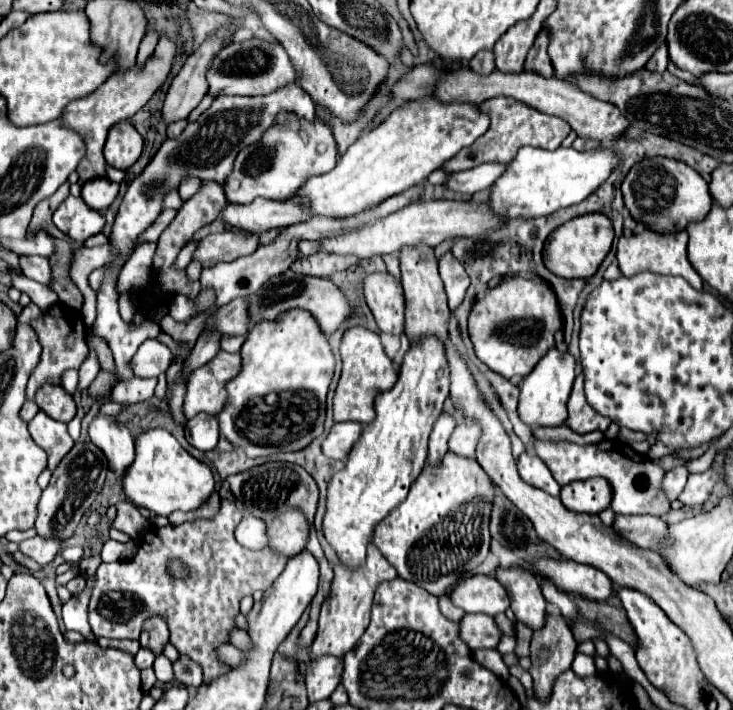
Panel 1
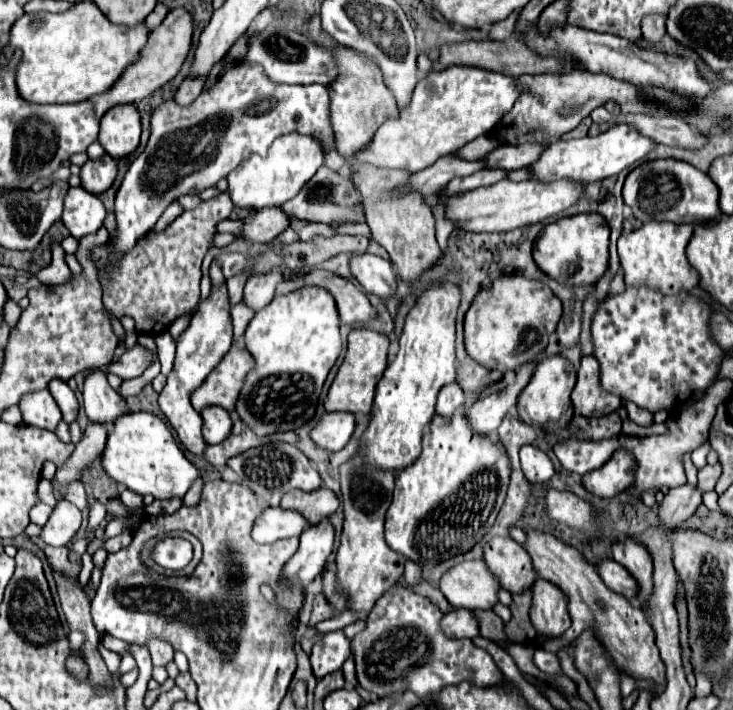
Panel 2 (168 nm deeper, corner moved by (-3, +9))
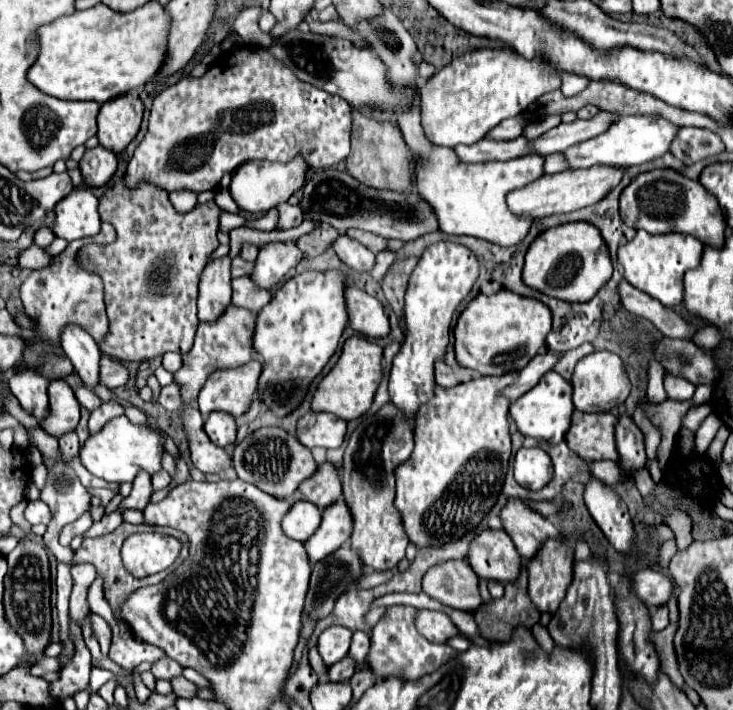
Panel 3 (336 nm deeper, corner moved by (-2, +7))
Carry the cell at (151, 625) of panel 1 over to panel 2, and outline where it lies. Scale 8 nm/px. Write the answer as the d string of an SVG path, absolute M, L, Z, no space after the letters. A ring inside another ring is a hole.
M148 641L148 651L152 655L154 667L166 667L174 659L174 649L164 641Z

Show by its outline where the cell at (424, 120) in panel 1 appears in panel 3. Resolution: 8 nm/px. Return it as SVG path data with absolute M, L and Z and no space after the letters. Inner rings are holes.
M511 47L477 49L453 59L419 89L423 131L435 145L473 145L503 119L523 113L535 99L559 89L561 81L553 75L555 71L557 67L547 61L525 59Z

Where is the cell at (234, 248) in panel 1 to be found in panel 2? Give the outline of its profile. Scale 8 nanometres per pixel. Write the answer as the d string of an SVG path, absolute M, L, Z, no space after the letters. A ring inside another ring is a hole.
M264 207L252 211L244 219L244 237L256 243L272 243L282 231L288 229L288 217L280 207Z

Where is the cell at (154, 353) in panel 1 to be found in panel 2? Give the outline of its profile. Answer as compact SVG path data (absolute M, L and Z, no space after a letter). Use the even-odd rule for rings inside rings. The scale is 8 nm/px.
M136 345L136 347L128 349L116 363L110 363L108 373L114 373L124 381L140 377L150 367L154 357L156 357L156 353L144 349L142 345Z

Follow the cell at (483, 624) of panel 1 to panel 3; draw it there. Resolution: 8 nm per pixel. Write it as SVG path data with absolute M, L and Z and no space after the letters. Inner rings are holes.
M419 611L415 623L419 633L431 643L447 643L447 639L459 635L459 629L443 611Z

